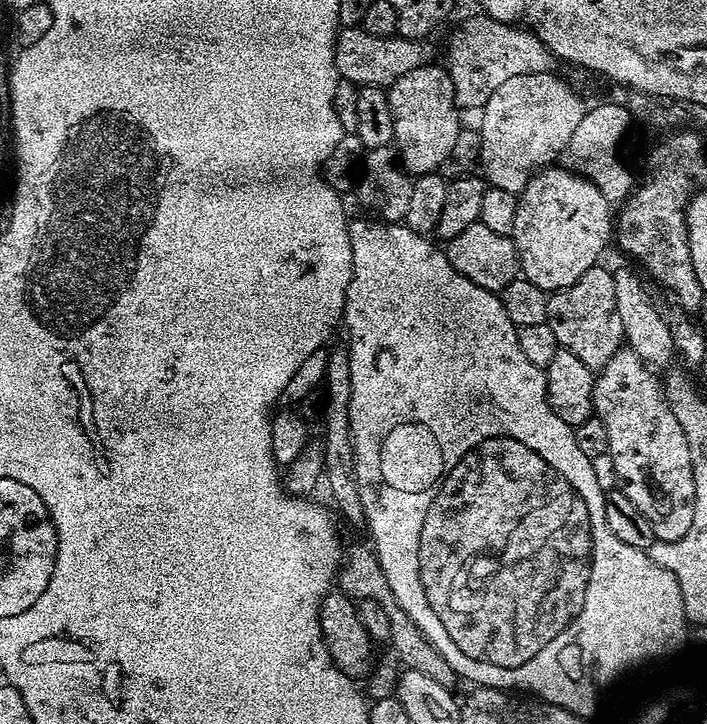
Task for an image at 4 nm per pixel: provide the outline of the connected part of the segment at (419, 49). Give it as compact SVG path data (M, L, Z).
M360 26L341 27L334 50L334 62L339 79L365 88L387 89L395 80L402 78L402 74L410 74L410 70L418 70L436 59L435 50L424 40L407 40L399 34L375 36Z

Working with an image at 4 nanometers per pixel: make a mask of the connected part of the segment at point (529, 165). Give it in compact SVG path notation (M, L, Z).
M544 73L544 74L519 74L518 76L513 76L513 78L508 79L494 91L494 94L490 96L487 104L481 109L480 116L482 120L480 122L480 128L478 127L478 135L480 137L480 168L483 177L487 180L487 183L491 187L496 187L502 190L510 190L511 192L519 193L525 186L532 180L533 176L539 172L543 171L545 168L553 165L557 160L555 160L560 153L560 155L567 149L569 140L572 134L574 134L575 127L582 122L582 118L587 112L587 103L584 104L583 100L562 80L557 73Z

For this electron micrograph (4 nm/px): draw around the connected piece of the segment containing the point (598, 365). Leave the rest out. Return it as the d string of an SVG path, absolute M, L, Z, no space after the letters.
M597 266L586 270L574 286L563 288L551 293L548 297L548 322L550 330L554 330L554 338L558 338L561 348L570 350L586 366L593 370L599 370L614 358L614 354L619 352L625 343L624 331L622 330L622 318L618 318L618 302L614 302L614 275L611 271L607 272L604 266Z

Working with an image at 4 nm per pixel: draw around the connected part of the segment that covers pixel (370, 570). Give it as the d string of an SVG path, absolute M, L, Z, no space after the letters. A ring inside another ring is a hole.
M354 544L345 547L341 568L337 573L337 585L339 591L357 601L372 600L378 602L382 610L385 611L390 621L391 638L388 641L398 656L403 669L420 673L431 678L434 682L439 682L442 686L453 689L455 687L457 674L448 662L438 653L438 650L425 635L415 626L402 606L398 605L398 600L394 598L394 590L390 589L390 584L386 582L386 574L381 568L381 564L376 558L375 551L369 545Z

